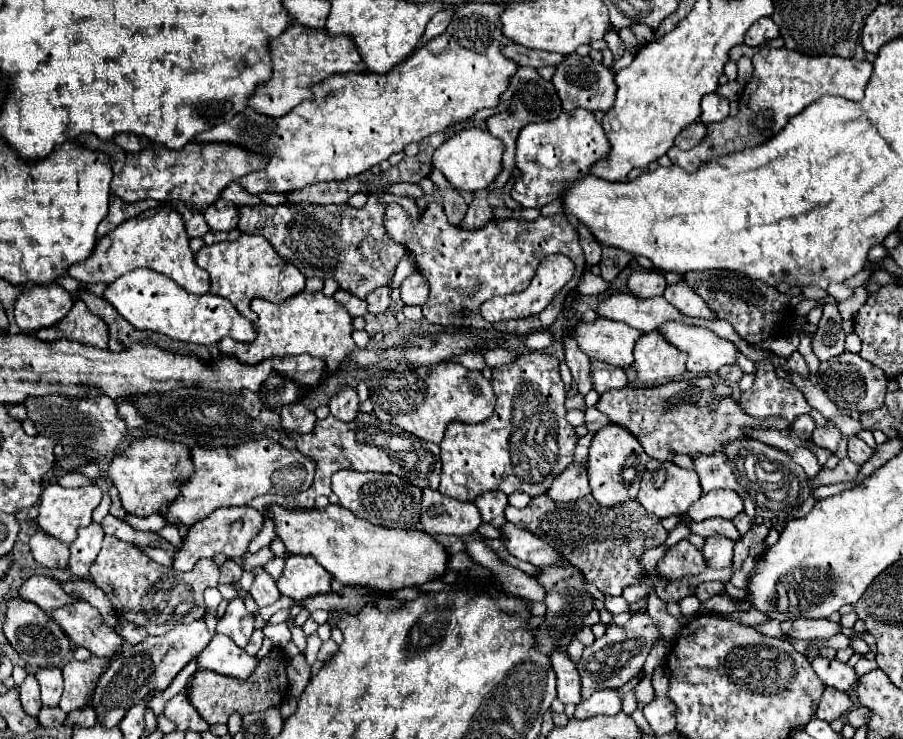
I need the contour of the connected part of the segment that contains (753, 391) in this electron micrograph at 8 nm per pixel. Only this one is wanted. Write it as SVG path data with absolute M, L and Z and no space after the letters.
M759 362L755 384L741 394L739 406L743 412L755 418L785 418L789 424L795 422L797 416L809 414L811 406L803 398L803 394L791 386L789 380L779 378L771 362Z

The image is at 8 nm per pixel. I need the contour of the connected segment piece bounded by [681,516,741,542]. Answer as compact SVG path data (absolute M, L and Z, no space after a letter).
M681 516L681 518L683 518L683 522L689 522L693 534L699 534L703 538L717 536L717 534L731 538L733 542L737 542L741 538L739 530L735 530L735 524L731 520L725 520L725 518L711 518L711 520L703 520L703 522L691 522L687 516Z

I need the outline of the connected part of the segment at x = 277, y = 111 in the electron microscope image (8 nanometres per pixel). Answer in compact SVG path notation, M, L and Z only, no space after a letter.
M293 24L281 36L273 38L269 44L269 50L273 60L273 78L267 84L261 84L257 88L257 92L249 100L249 106L255 112L271 118L279 118L287 114L303 100L313 100L311 86L323 82L331 74L367 72L363 70L363 62L351 38L331 38L327 30L317 30L303 24Z

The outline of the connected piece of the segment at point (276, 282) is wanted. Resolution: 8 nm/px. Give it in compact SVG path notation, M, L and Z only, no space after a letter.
M241 234L233 242L219 242L203 246L197 252L197 264L211 276L211 294L227 298L239 314L255 322L255 312L251 312L249 302L253 298L267 298L271 302L283 302L305 290L305 278L297 266L291 266L283 256L279 256L273 246L263 236Z

